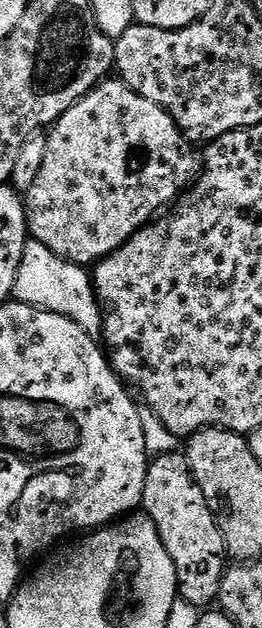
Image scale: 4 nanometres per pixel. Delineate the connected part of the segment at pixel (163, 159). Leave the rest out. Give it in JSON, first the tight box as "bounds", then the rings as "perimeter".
{"bounds":[26,80,202,267],"perimeter":[[[119,80],[99,82],[82,100],[78,100],[78,104],[74,104],[74,108],[70,108],[50,127],[47,136],[46,161],[42,163],[42,168],[34,179],[34,184],[26,192],[28,232],[35,241],[46,244],[46,248],[50,248],[50,252],[57,254],[62,260],[73,262],[75,266],[95,267],[96,263],[101,262],[103,258],[110,256],[118,248],[122,248],[122,244],[129,242],[161,211],[171,207],[177,201],[178,196],[183,195],[202,173],[202,158],[197,147],[189,142],[185,134],[178,128],[178,124],[174,124],[172,117],[158,104],[154,104],[154,100],[146,100],[146,96],[138,96],[138,92],[134,92],[134,88],[130,88]]]}

